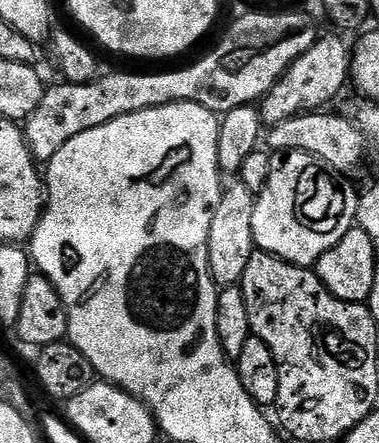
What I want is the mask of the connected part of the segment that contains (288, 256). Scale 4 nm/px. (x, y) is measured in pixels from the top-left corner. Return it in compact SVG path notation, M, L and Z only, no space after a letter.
M310 153L274 156L271 175L257 197L252 220L254 246L293 265L316 266L317 260L355 227L359 193L349 181L346 174L333 172Z

